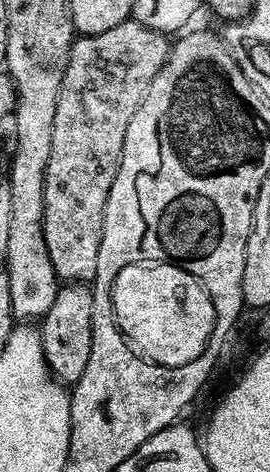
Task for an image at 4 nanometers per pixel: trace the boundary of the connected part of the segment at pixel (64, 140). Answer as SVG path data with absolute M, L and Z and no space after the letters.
M129 18L123 20L118 26L113 26L111 30L102 30L102 34L77 35L72 41L70 62L66 62L66 74L62 78L62 90L58 94L58 110L54 110L54 142L50 142L50 162L44 179L44 237L46 238L46 246L49 252L52 253L52 265L61 281L88 282L96 275L98 246L102 242L106 198L110 186L114 186L114 178L118 174L118 166L126 142L126 130L130 126L130 118L134 118L142 98L148 93L150 82L154 82L158 70L162 70L162 66L166 62L170 47L170 40L167 39L169 37L165 33L159 32L157 29L151 29L150 26L144 26L142 22L136 19Z

